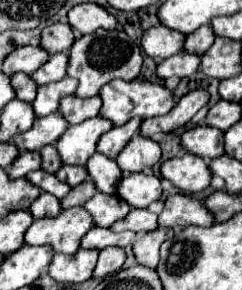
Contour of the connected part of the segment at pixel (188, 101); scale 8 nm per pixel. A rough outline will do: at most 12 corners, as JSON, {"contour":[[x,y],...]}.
{"contour":[[192,90],[164,116],[148,118],[140,134],[172,132],[210,102],[208,90]]}

